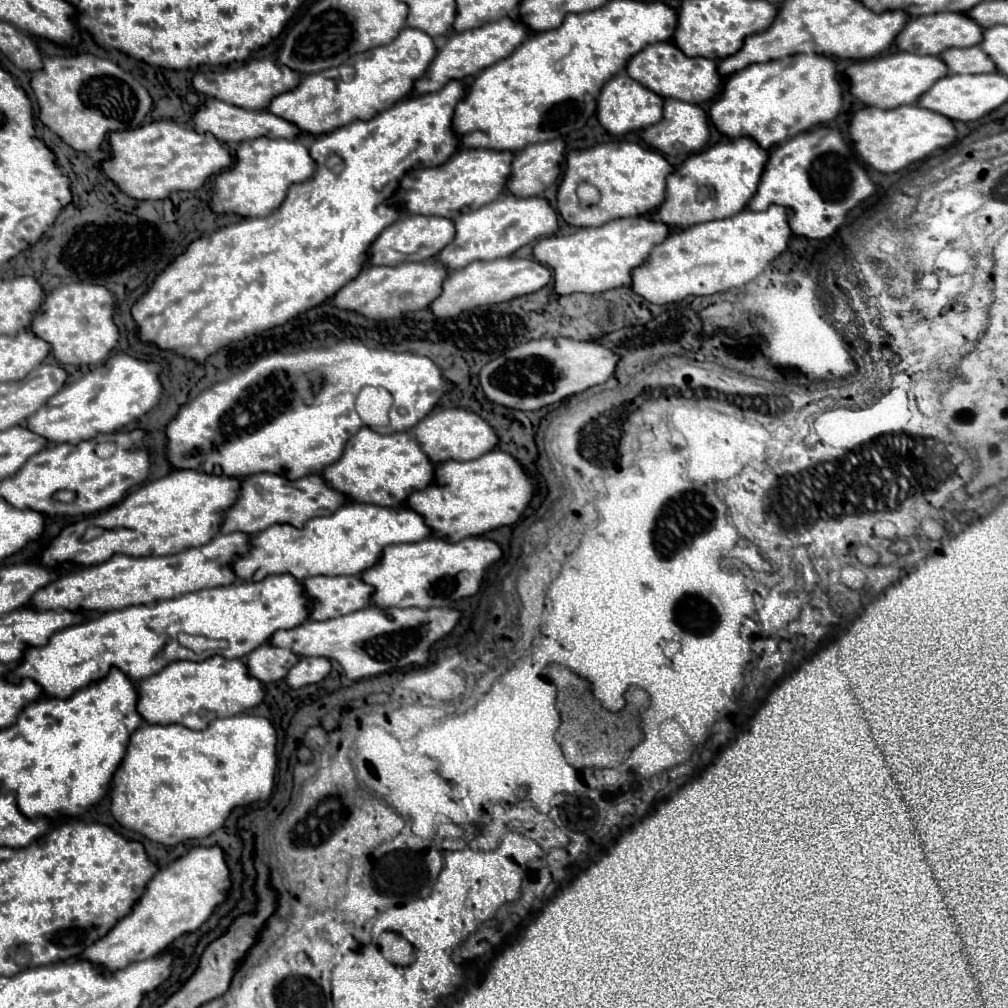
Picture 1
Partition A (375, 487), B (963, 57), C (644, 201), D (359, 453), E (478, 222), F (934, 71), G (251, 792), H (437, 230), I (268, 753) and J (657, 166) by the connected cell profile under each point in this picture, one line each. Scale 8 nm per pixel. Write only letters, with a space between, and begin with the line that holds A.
A D
B
C J
E
F
G I
H

